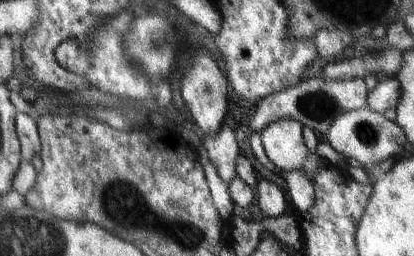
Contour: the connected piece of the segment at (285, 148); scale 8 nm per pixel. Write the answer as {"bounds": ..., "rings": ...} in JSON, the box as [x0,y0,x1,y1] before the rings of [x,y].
{"bounds":[261,118,320,181],"rings":[[[283,118],[264,127],[261,141],[269,161],[280,171],[303,171],[312,181],[314,171],[320,166],[320,157],[305,146],[302,123]]]}

